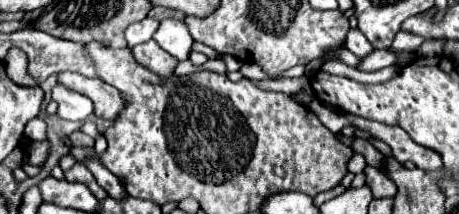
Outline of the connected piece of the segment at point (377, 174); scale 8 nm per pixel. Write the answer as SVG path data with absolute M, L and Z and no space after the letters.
M366 165L364 175L366 175L366 185L372 189L374 197L394 197L396 195L394 181L390 177L386 177L380 169Z

